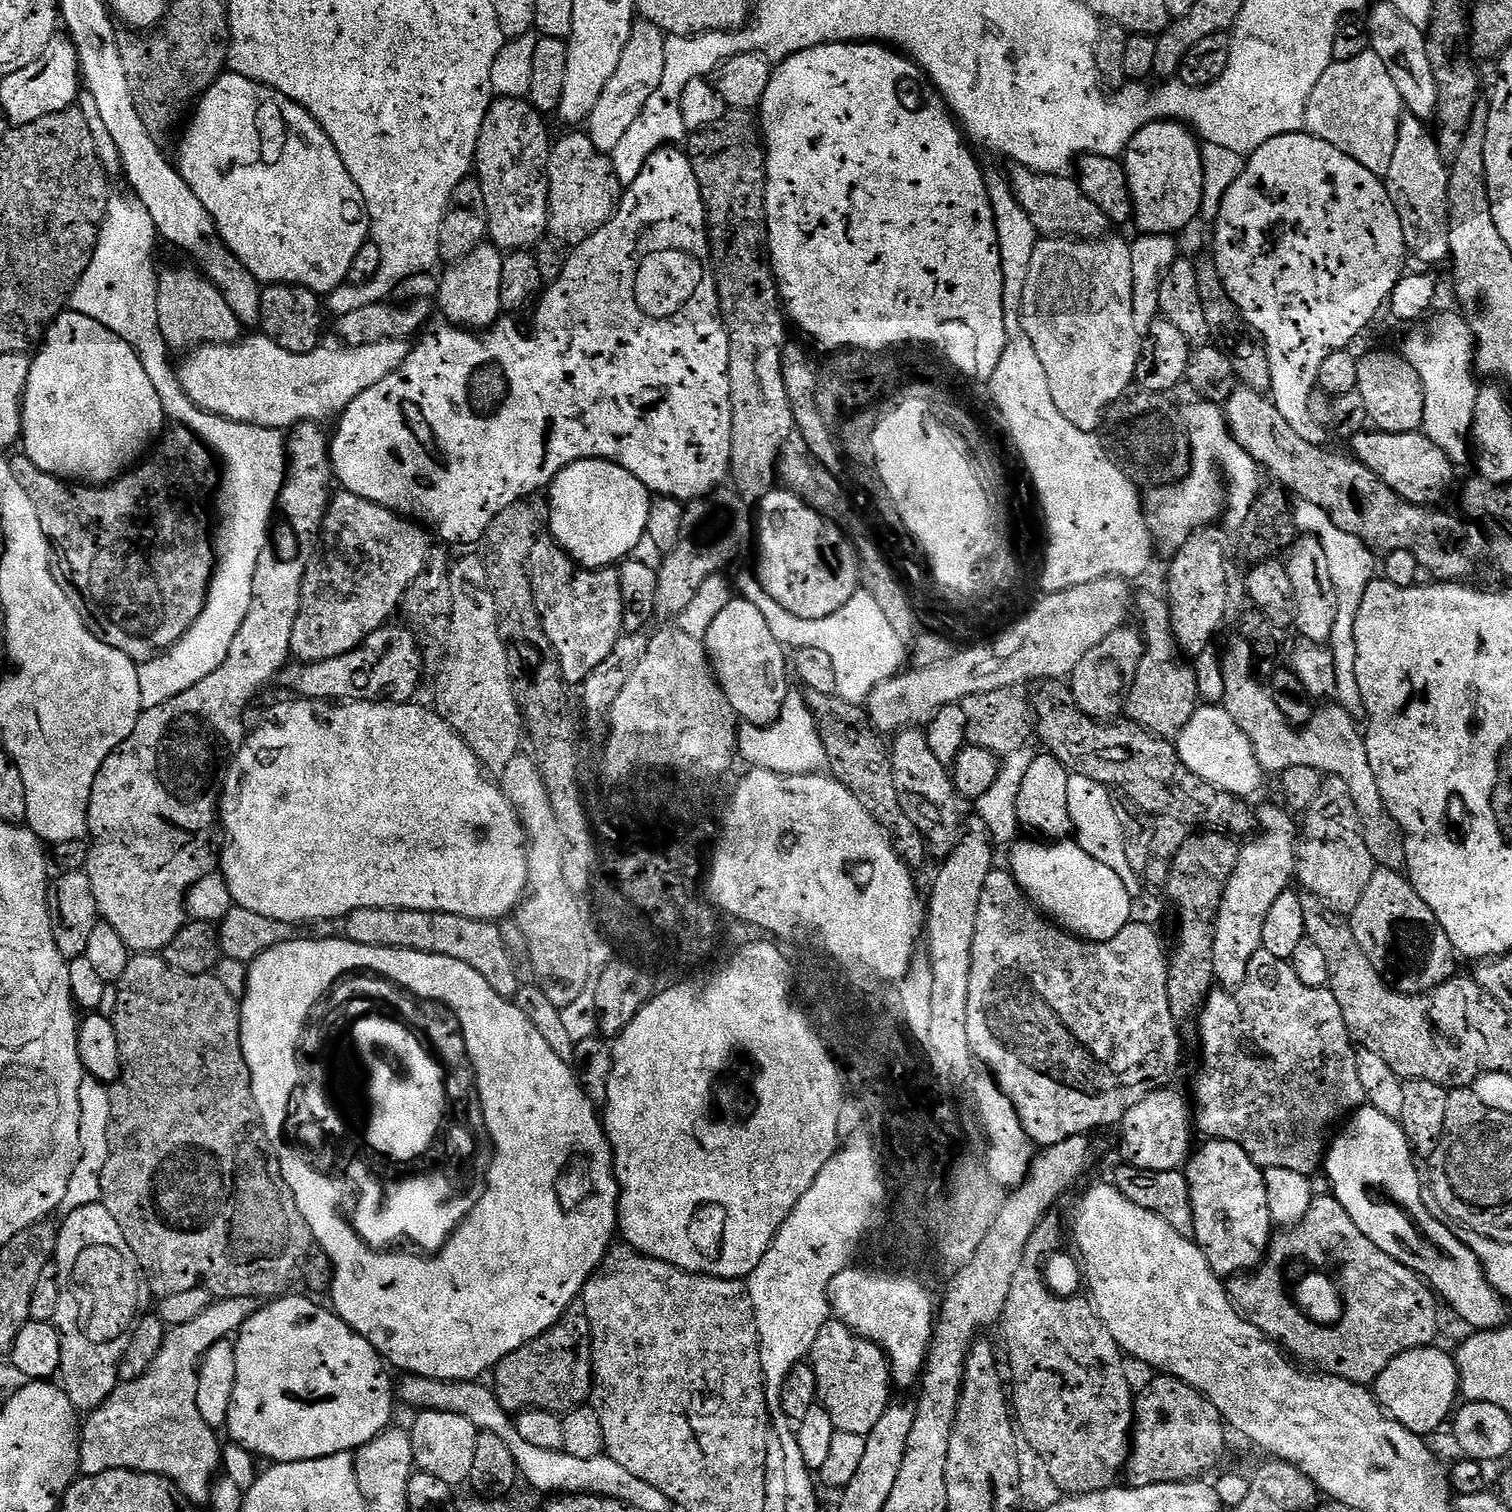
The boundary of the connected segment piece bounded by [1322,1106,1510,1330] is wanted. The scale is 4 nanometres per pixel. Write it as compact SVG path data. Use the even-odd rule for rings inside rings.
M1361 1106L1347 1117L1346 1123L1329 1143L1322 1172L1323 1175L1328 1175L1328 1180L1332 1183L1331 1195L1335 1196L1338 1202L1342 1202L1346 1214L1354 1218L1354 1226L1358 1226L1358 1230L1362 1230L1362 1234L1366 1234L1366 1238L1370 1238L1370 1242L1378 1246L1378 1250L1390 1254L1390 1258L1402 1262L1402 1266L1423 1278L1437 1297L1456 1311L1458 1319L1465 1320L1472 1330L1503 1328L1510 1320L1509 1305L1488 1281L1480 1259L1456 1237L1451 1227L1447 1228L1449 1225L1436 1212L1426 1210L1422 1202L1422 1181L1416 1173L1412 1156L1414 1157L1414 1149L1408 1143L1399 1120L1391 1120L1386 1114L1382 1114L1382 1110Z

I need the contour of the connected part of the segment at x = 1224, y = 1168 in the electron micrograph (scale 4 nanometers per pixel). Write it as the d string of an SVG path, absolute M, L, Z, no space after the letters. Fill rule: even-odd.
M1225 1140L1203 1141L1205 1144L1191 1153L1186 1165L1190 1202L1194 1210L1194 1239L1202 1250L1206 1262L1221 1278L1231 1278L1259 1268L1268 1252L1268 1245L1274 1235L1270 1206L1266 1206L1266 1182L1263 1171L1234 1142Z

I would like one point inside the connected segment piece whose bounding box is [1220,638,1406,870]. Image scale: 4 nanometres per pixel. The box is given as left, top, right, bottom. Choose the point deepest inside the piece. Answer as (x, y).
(1330, 742)

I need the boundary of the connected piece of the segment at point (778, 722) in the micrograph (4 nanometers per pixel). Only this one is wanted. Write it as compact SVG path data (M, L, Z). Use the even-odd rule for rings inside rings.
M796 690L789 691L782 710L773 724L744 724L738 732L738 752L749 760L752 768L765 768L787 776L816 774L827 765L826 750L822 746L816 720L803 695Z

